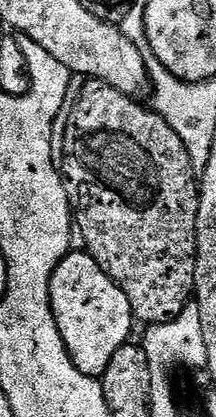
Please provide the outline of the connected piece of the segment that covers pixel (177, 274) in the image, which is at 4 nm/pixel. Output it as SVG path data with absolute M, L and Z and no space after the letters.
M134 100L129 107L122 106L122 126L128 126L128 119L142 120L144 122L144 138L140 136L140 140L136 136L132 136L128 130L120 130L120 128L112 128L114 124L108 126L82 126L82 124L74 124L74 137L76 139L76 148L74 157L80 161L80 166L86 173L81 176L80 182L80 202L78 198L78 209L74 214L74 222L78 227L78 234L88 241L87 249L107 268L108 272L114 278L122 283L124 290L128 294L128 298L132 301L133 311L137 315L140 314L144 318L152 318L150 320L168 320L175 315L180 315L184 310L189 309L190 299L194 294L196 285L196 222L200 219L200 186L198 185L198 170L193 165L191 157L188 155L186 144L179 138L178 133L171 127L163 113L155 114L152 110L142 109L138 100Z

